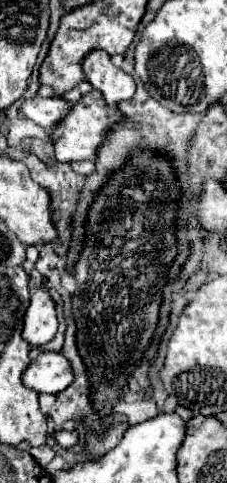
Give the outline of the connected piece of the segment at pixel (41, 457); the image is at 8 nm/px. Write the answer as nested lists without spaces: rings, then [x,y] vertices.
[[[42,445],[42,447],[32,447],[30,449],[30,453],[32,453],[32,457],[36,459],[36,463],[40,465],[40,467],[46,467],[52,459],[54,459],[54,451],[48,447],[48,445]]]

